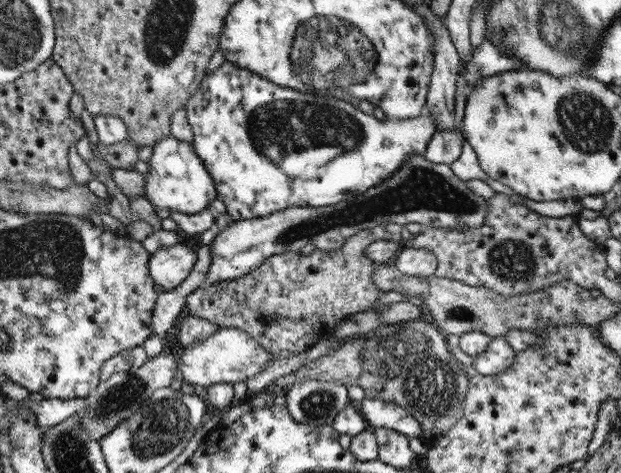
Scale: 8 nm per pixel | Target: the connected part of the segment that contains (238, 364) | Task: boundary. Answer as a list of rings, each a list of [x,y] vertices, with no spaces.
[[[218,328],[218,331],[188,347],[176,346],[178,370],[182,382],[208,388],[214,384],[232,384],[245,382],[274,360],[272,354],[244,330],[238,328]]]

